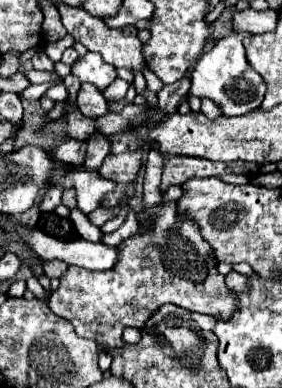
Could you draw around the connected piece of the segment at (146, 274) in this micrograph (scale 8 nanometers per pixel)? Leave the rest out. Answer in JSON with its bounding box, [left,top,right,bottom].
[49,203,237,347]

